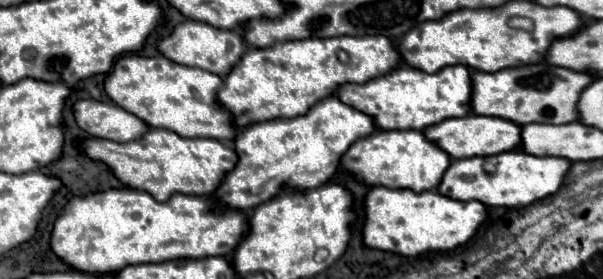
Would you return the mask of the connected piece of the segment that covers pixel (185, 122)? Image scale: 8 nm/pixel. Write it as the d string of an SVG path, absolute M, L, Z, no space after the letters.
M131 54L119 58L113 64L113 70L105 76L103 88L117 106L135 114L151 128L165 128L179 134L181 138L203 136L233 140L235 126L231 114L215 102L215 94L221 82L223 80L217 74L175 64L163 56L145 58Z

